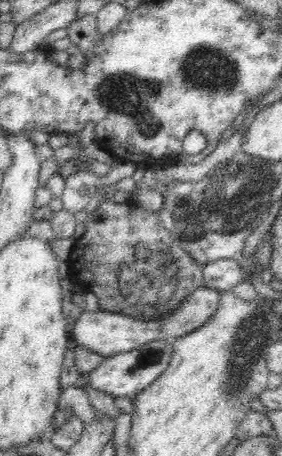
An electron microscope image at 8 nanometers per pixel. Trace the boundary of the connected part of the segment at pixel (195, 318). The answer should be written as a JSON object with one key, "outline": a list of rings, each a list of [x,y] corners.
{"outline":[[[198,288],[192,292],[178,309],[172,314],[164,316],[162,320],[135,320],[122,314],[114,314],[106,311],[82,311],[80,319],[75,323],[70,338],[76,343],[76,347],[84,347],[104,358],[122,354],[144,344],[153,341],[172,341],[180,336],[188,335],[202,327],[215,313],[221,296],[221,292],[212,288]]]}

